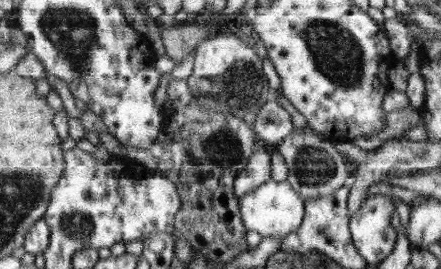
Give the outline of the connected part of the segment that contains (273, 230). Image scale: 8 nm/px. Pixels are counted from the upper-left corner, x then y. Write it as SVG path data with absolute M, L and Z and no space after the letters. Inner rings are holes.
M270 179L257 189L243 195L240 200L243 222L251 232L259 233L264 237L284 239L292 232L301 229L307 213L306 204L297 190L288 181L276 182Z

